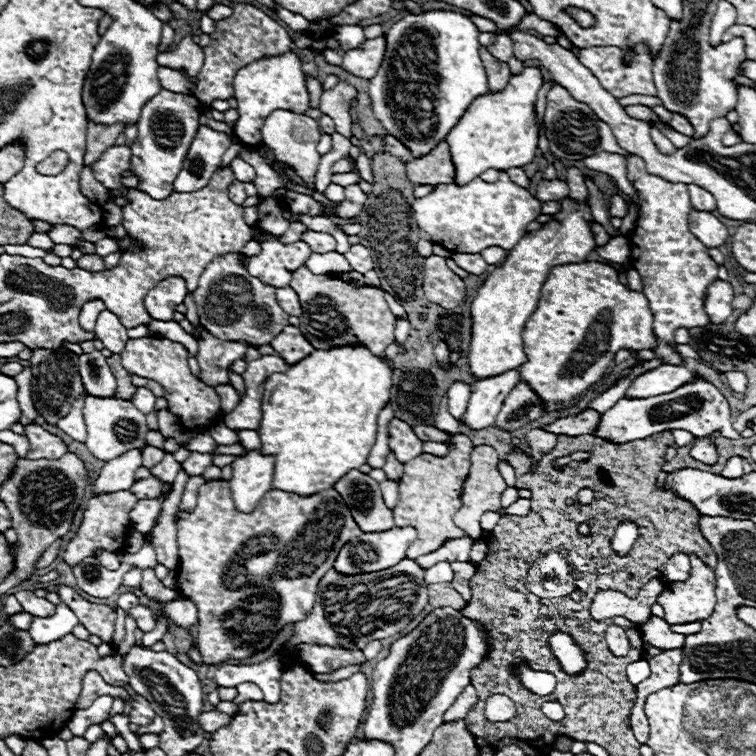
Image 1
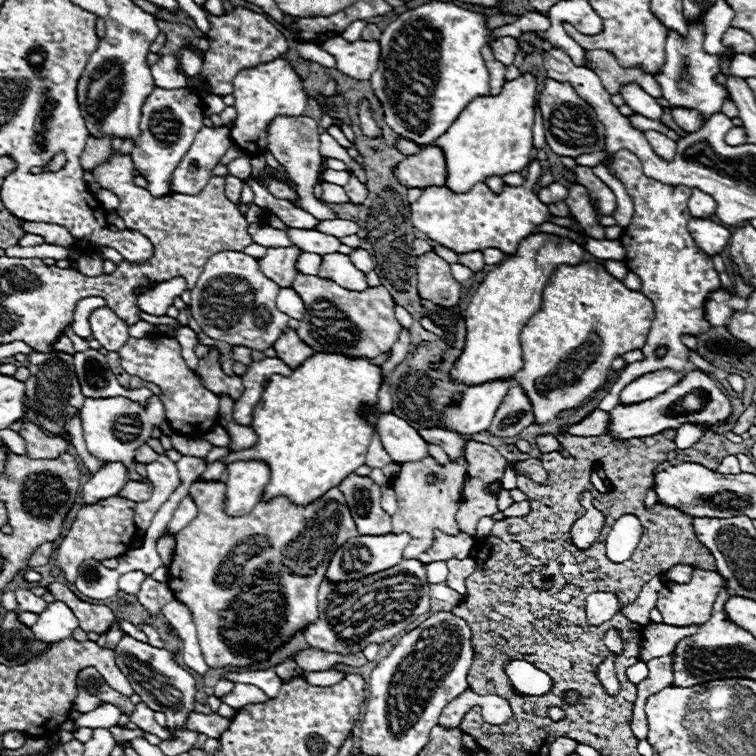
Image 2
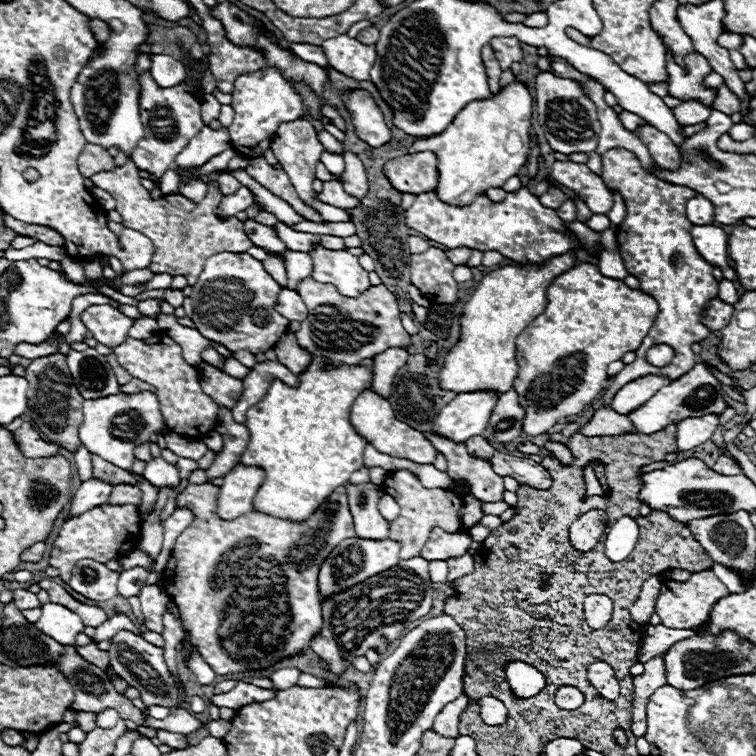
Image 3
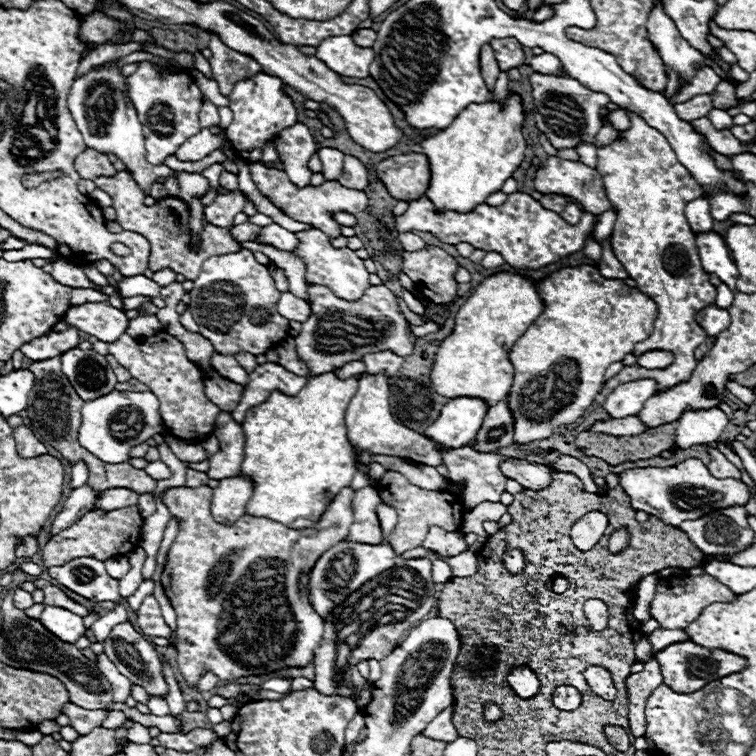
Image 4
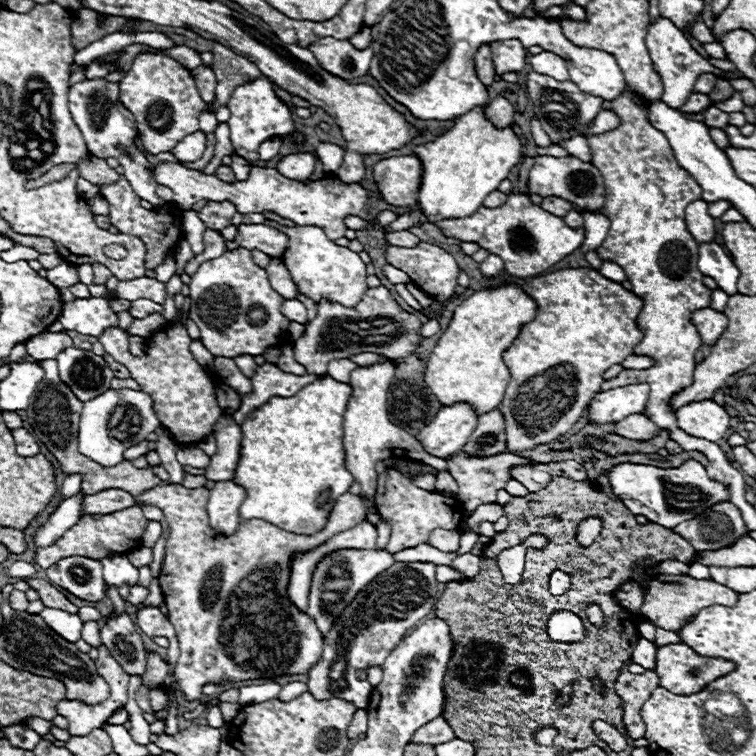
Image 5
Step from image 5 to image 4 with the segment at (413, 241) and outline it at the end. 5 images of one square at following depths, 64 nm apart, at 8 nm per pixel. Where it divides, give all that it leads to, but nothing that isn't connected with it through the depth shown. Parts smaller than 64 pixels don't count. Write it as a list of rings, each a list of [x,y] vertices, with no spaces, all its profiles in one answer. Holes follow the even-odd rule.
[[[404,232],[404,234],[400,234],[400,246],[404,248],[404,250],[420,250],[420,248],[424,248],[424,240],[420,238],[420,236],[416,236],[416,234],[412,234],[412,232]]]

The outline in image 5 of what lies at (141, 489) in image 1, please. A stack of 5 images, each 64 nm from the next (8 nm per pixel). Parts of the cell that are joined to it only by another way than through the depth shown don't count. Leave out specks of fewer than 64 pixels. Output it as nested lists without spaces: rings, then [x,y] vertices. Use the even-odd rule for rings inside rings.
[[[102,490],[98,494],[88,494],[82,500],[82,516],[88,514],[112,514],[118,510],[126,510],[134,506],[134,498],[128,492],[116,490]]]

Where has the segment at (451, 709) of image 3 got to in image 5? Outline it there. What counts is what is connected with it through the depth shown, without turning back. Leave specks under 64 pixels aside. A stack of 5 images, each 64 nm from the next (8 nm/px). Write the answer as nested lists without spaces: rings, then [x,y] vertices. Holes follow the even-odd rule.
[[[438,716],[430,724],[426,724],[424,728],[418,728],[412,734],[410,742],[412,744],[440,744],[440,742],[448,742],[452,738],[454,738],[452,728],[448,726],[448,722],[442,716]]]

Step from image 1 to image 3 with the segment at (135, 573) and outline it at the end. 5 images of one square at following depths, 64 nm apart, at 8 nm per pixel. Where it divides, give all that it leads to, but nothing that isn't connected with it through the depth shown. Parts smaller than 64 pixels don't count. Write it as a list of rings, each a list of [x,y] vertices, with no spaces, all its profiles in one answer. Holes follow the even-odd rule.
[[[132,568],[132,570],[122,572],[120,580],[118,580],[120,596],[124,596],[124,598],[136,596],[140,592],[140,588],[142,588],[146,578],[148,578],[148,572],[144,568]]]

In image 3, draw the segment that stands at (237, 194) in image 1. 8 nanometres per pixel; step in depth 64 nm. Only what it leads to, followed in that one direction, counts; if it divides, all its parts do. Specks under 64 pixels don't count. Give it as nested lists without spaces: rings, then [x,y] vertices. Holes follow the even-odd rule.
[[[222,172],[222,174],[220,174],[218,184],[220,184],[222,194],[234,194],[234,192],[242,186],[242,184],[240,184],[232,174],[228,174],[228,172]]]

